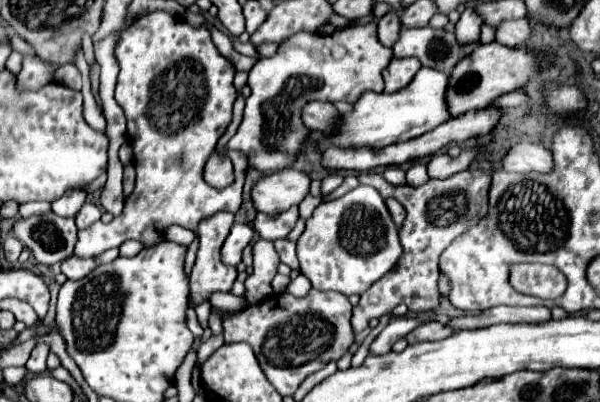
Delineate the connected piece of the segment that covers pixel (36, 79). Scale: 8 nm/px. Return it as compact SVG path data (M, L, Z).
M27 55L23 59L23 69L17 75L17 87L21 91L37 91L43 85L47 85L51 79L51 67L37 55Z

